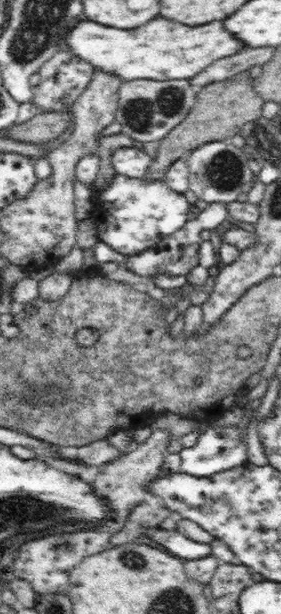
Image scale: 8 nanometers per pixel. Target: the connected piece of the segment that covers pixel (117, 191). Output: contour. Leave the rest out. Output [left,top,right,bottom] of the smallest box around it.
[89,176,193,256]

